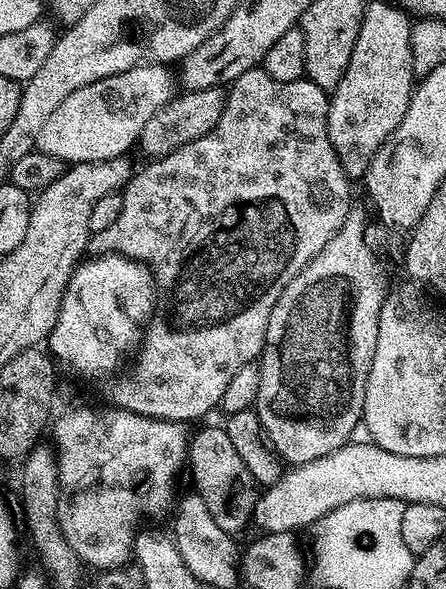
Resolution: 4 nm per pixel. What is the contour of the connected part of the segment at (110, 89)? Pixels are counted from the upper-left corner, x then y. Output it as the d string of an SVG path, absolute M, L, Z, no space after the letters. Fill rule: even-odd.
M136 65L130 71L78 87L78 91L66 95L50 119L42 123L42 131L36 136L36 149L69 163L125 156L128 148L139 142L142 127L146 127L150 115L172 100L174 90L168 72L162 65Z

